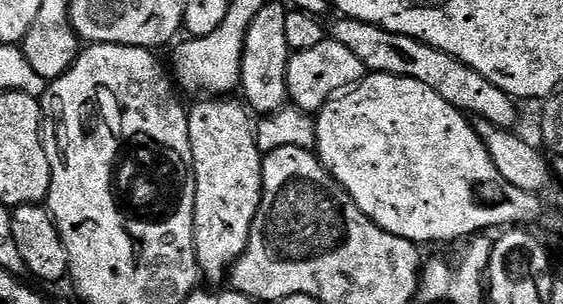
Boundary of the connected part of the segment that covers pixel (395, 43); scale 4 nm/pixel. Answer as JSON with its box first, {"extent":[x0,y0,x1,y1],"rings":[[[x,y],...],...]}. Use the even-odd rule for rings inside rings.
{"extent":[328,18,518,130],"rings":[[[338,18],[334,25],[329,25],[328,32],[332,39],[340,42],[340,46],[348,46],[348,50],[352,50],[352,54],[356,54],[356,58],[360,58],[362,65],[371,73],[383,72],[424,82],[424,86],[436,90],[440,98],[444,98],[463,114],[487,120],[498,128],[510,130],[515,127],[514,123],[517,122],[518,116],[514,112],[504,112],[505,97],[500,94],[488,96],[488,92],[495,91],[494,84],[488,82],[488,78],[479,76],[476,70],[472,70],[454,56],[422,44],[419,40],[389,32],[363,20]]]}

